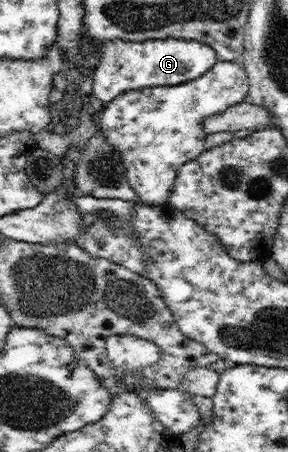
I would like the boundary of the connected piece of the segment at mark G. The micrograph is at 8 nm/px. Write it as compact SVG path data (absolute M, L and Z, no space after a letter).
M165 39L106 41L99 54L100 64L93 69L92 93L104 104L123 92L146 87L175 87L202 76L217 61L216 51L198 40Z

